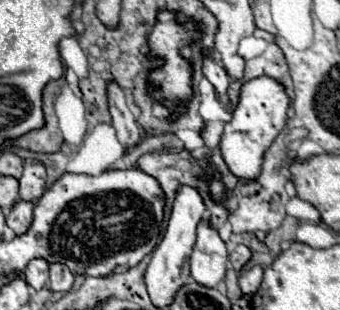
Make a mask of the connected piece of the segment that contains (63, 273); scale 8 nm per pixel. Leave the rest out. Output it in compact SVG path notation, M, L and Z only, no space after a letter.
M50 265L50 277L48 277L48 289L50 291L70 291L74 283L74 275L66 269L66 265Z

